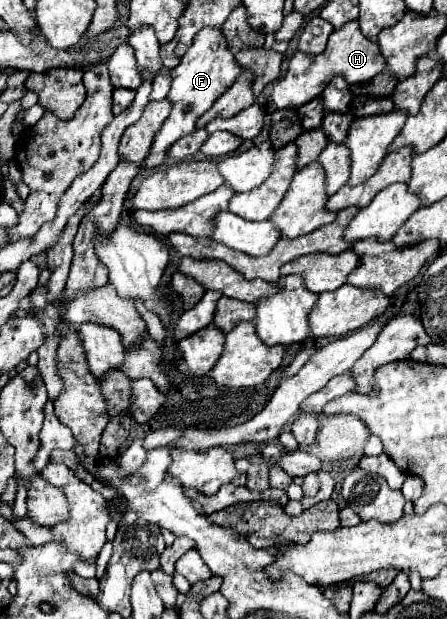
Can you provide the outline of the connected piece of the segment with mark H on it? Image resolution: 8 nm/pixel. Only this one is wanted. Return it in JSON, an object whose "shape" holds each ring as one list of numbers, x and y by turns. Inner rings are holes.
{"shape":[[352,21,352,23,346,23,344,27,332,31,324,53,320,53,320,55,294,53,294,57,288,63,286,75,274,83,272,103,276,105,276,109,302,107,302,105,310,103,312,99,320,97,324,87,336,75,342,75,348,85,354,85,354,83,366,83,382,71,384,71,384,57,380,55,380,49,370,39,364,39,364,35,360,35,358,23]]}

